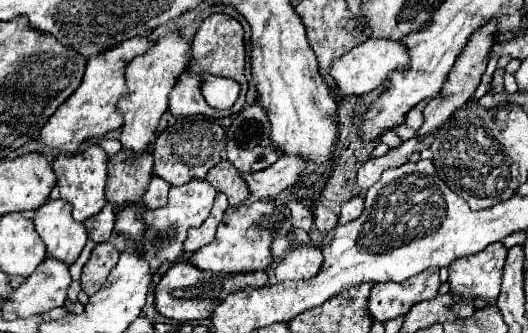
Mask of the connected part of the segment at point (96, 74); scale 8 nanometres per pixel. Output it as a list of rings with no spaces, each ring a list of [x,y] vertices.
[[[136,37],[100,55],[90,57],[82,85],[72,93],[72,97],[68,97],[68,101],[64,101],[64,105],[56,109],[56,113],[52,113],[52,117],[40,129],[36,139],[50,149],[72,155],[80,149],[80,145],[86,139],[102,137],[110,131],[120,129],[120,115],[116,113],[116,101],[124,95],[124,65],[128,65],[128,61],[132,61],[134,57],[144,53],[144,49],[150,49],[150,47],[152,47],[152,41]]]

